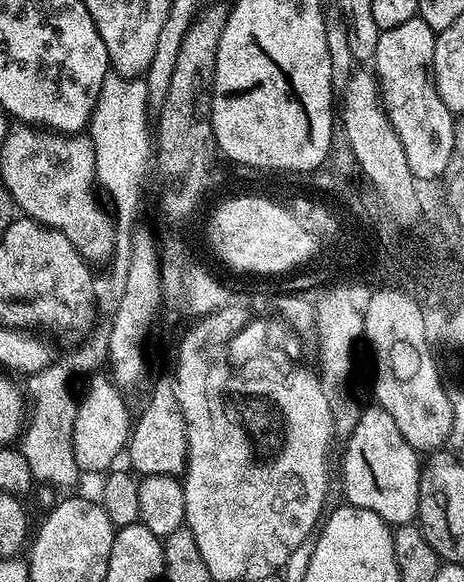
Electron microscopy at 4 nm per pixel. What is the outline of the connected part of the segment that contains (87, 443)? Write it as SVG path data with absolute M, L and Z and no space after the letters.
M97 371L89 378L89 386L85 389L85 398L77 401L77 414L75 415L73 429L73 456L75 463L86 474L101 473L114 468L117 456L126 452L131 436L131 417L129 409L125 406L125 397L117 390L118 382L112 376Z

